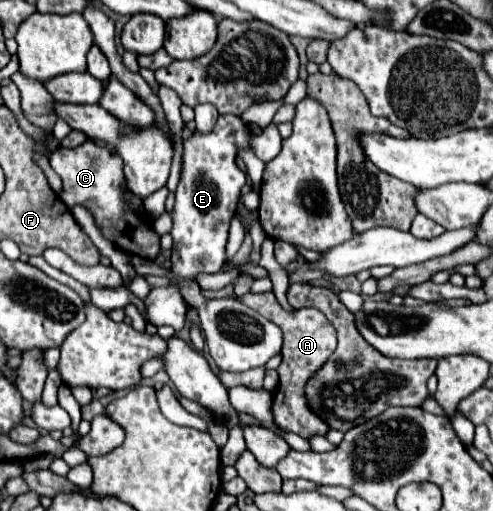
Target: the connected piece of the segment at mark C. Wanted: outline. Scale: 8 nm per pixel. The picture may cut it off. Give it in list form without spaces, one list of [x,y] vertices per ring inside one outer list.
[[[88,139],[86,143],[74,149],[58,147],[50,155],[50,165],[62,179],[64,189],[60,193],[60,199],[66,203],[68,209],[78,203],[86,205],[94,213],[102,235],[112,241],[118,249],[144,259],[156,259],[156,255],[160,253],[160,237],[152,231],[152,221],[148,221],[148,217],[140,217],[126,203],[120,189],[120,183],[124,181],[124,171],[122,159],[118,155],[112,155],[108,149],[102,149]]]

